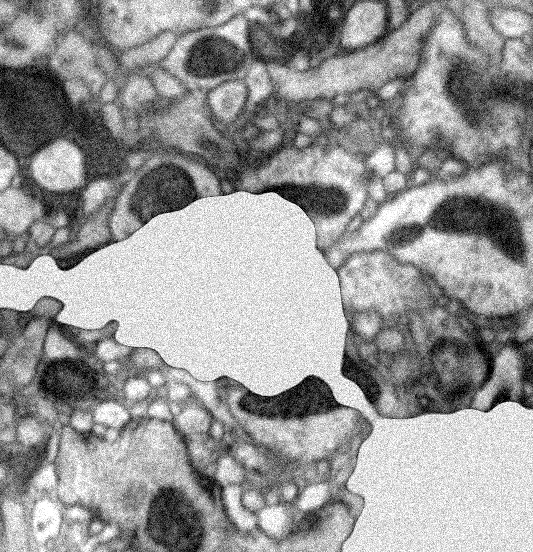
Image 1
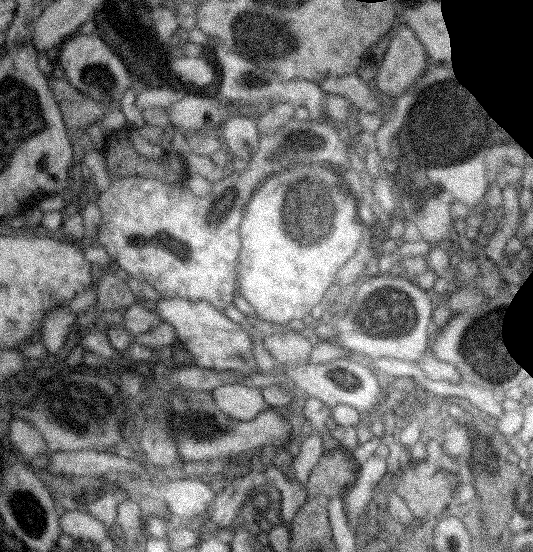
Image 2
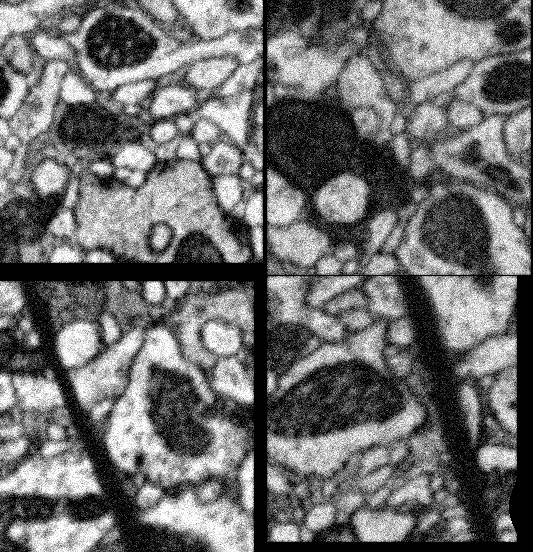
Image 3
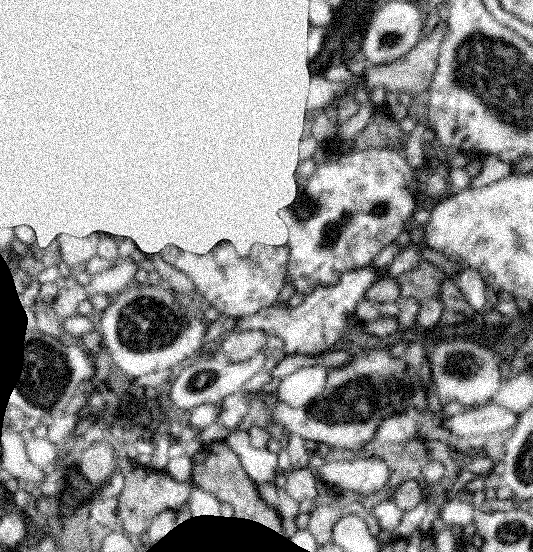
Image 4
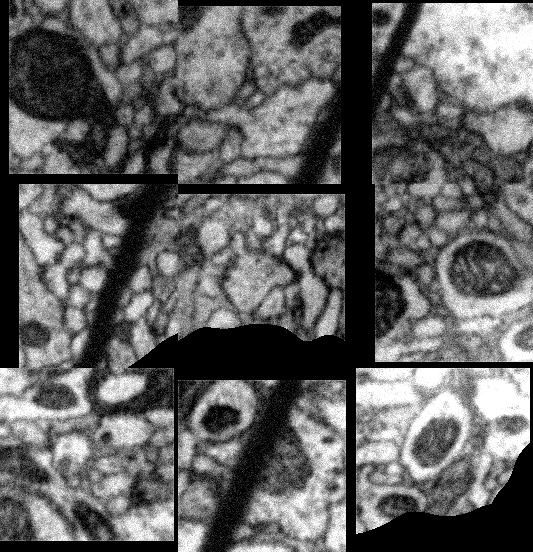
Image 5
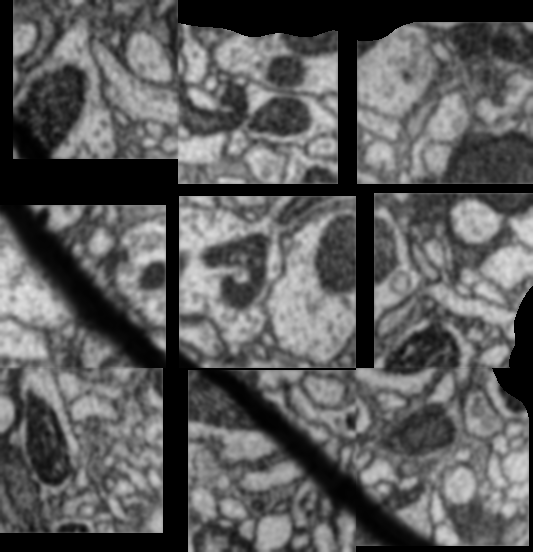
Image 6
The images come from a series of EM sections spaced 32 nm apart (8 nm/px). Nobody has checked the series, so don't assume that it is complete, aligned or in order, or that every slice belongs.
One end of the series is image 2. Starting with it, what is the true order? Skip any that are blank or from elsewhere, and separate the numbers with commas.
2, 5, 4, 6, 3, 1

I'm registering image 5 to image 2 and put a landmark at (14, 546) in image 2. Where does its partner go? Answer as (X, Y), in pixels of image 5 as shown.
(451, 475)

